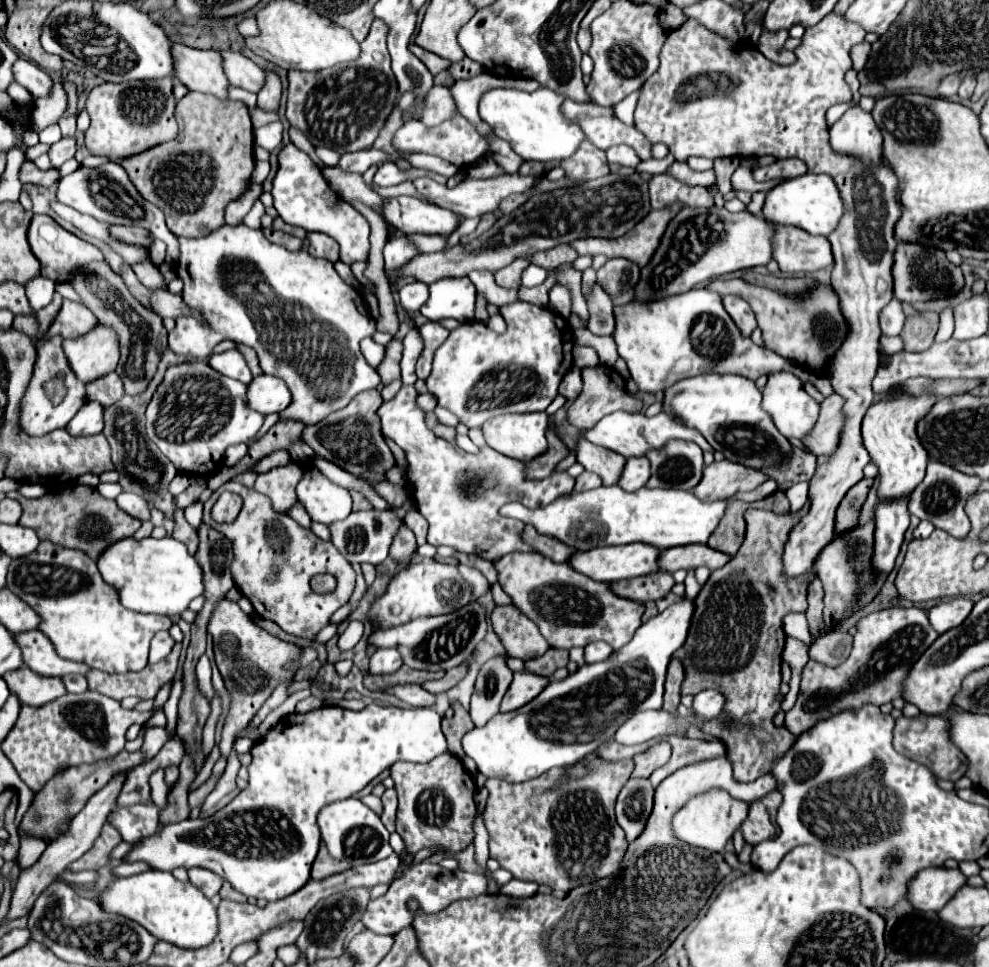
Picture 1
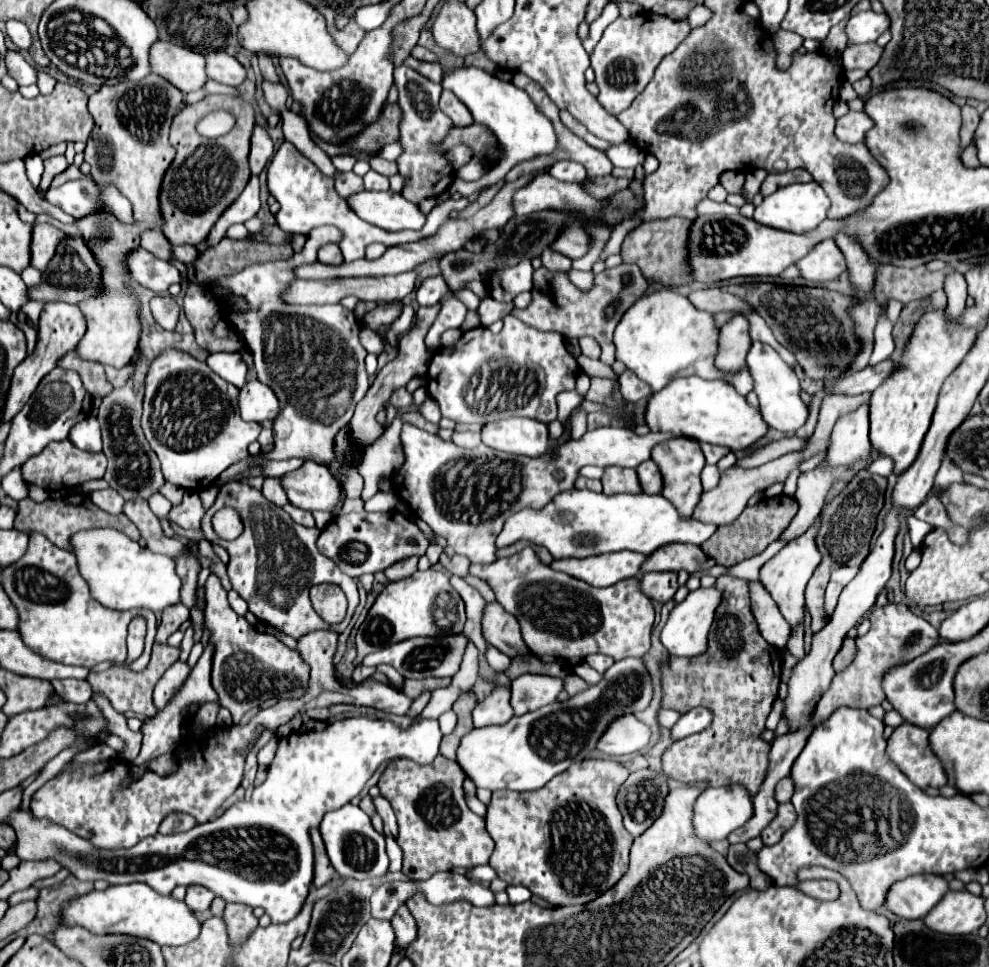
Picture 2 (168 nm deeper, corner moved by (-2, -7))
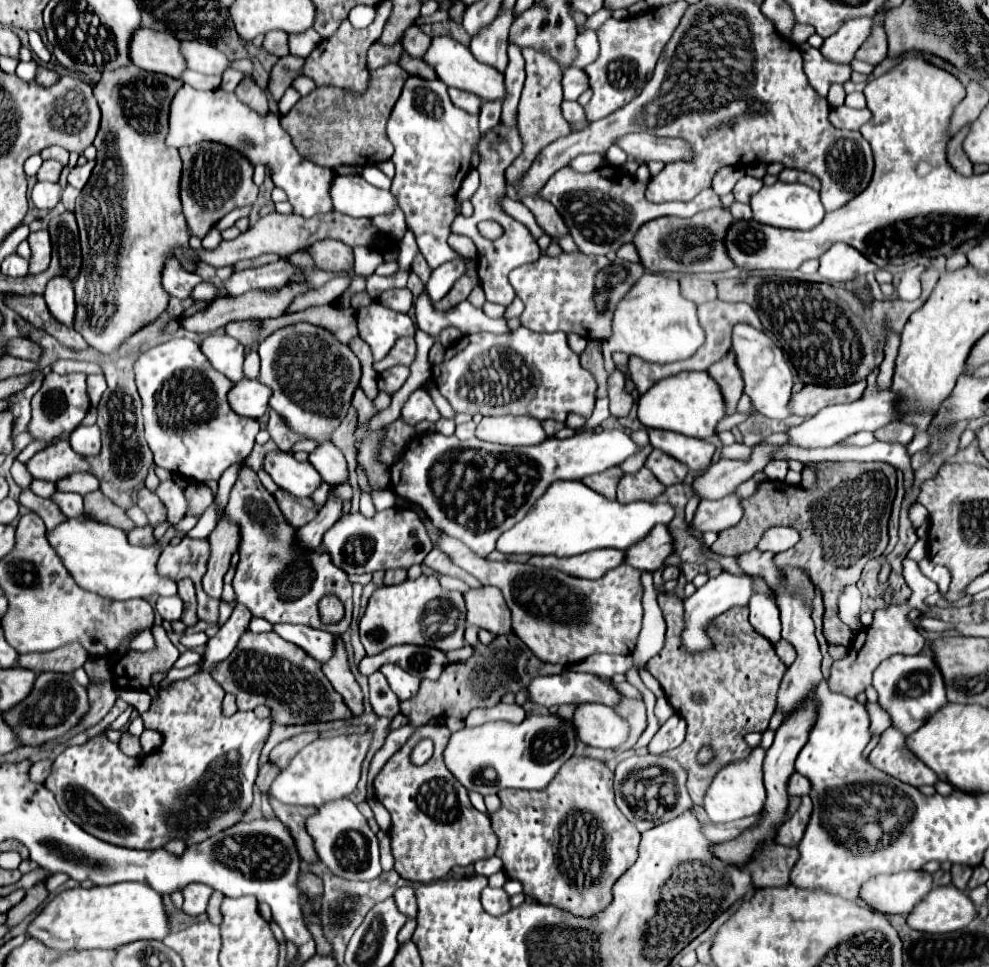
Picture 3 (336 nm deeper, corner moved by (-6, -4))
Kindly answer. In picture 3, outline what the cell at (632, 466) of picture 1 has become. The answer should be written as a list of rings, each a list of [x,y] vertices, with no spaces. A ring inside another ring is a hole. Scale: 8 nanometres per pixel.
[[[654,450],[648,460],[646,460],[646,468],[650,468],[654,472],[654,476],[664,484],[664,486],[672,486],[678,484],[686,478],[688,468],[684,468],[684,464],[680,464],[678,460],[672,460],[672,456]]]

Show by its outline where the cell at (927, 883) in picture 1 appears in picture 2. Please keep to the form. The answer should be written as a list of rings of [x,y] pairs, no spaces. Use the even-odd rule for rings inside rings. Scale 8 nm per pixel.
[[[912,875],[894,883],[886,905],[902,919],[924,919],[948,893],[948,881],[938,875]]]

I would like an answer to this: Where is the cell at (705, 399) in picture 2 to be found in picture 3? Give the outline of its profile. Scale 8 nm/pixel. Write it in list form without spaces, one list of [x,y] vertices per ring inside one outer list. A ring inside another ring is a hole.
[[[680,372],[656,382],[638,398],[638,420],[646,428],[672,430],[692,438],[714,436],[716,424],[724,418],[724,398],[718,384],[706,372]]]

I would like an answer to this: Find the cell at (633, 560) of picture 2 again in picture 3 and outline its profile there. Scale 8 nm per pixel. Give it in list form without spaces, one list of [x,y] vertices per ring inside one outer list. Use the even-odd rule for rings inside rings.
[[[592,550],[568,558],[558,558],[558,556],[532,556],[528,564],[538,566],[538,568],[556,568],[568,576],[578,576],[578,578],[588,578],[596,580],[600,578],[606,570],[616,568],[624,562],[624,552],[622,550]]]

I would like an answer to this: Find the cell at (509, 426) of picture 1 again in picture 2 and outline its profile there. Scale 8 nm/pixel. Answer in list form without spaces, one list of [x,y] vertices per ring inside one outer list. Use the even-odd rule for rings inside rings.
[[[526,417],[486,423],[482,427],[482,441],[496,451],[524,457],[546,455],[552,443],[548,435],[548,425]]]

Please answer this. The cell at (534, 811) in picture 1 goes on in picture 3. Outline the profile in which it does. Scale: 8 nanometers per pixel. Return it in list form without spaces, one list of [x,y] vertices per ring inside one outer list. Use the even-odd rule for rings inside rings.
[[[574,756],[564,762],[560,772],[556,772],[556,780],[540,792],[520,792],[510,788],[498,792],[502,808],[490,816],[498,836],[496,856],[504,862],[504,874],[518,880],[526,896],[582,918],[594,916],[594,912],[600,912],[610,904],[612,886],[636,862],[640,844],[640,832],[614,802],[612,780],[614,774],[604,762]]]

